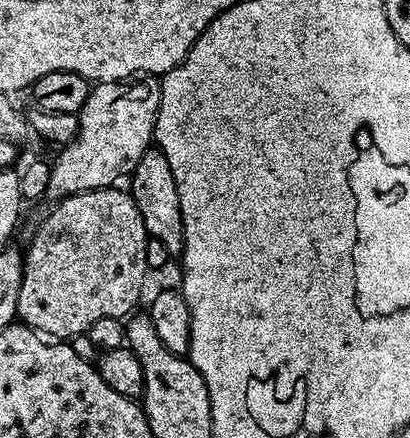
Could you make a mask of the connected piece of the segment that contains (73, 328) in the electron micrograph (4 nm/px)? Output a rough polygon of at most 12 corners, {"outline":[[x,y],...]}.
{"outline":[[128,189],[69,194],[37,226],[17,318],[73,340],[139,306]]}

